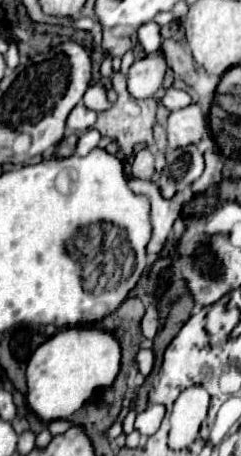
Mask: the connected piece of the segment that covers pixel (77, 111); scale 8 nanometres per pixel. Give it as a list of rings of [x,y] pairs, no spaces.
[[[82,102],[74,106],[74,110],[68,116],[68,128],[70,130],[86,130],[88,126],[92,126],[96,122],[96,112],[88,110]]]

